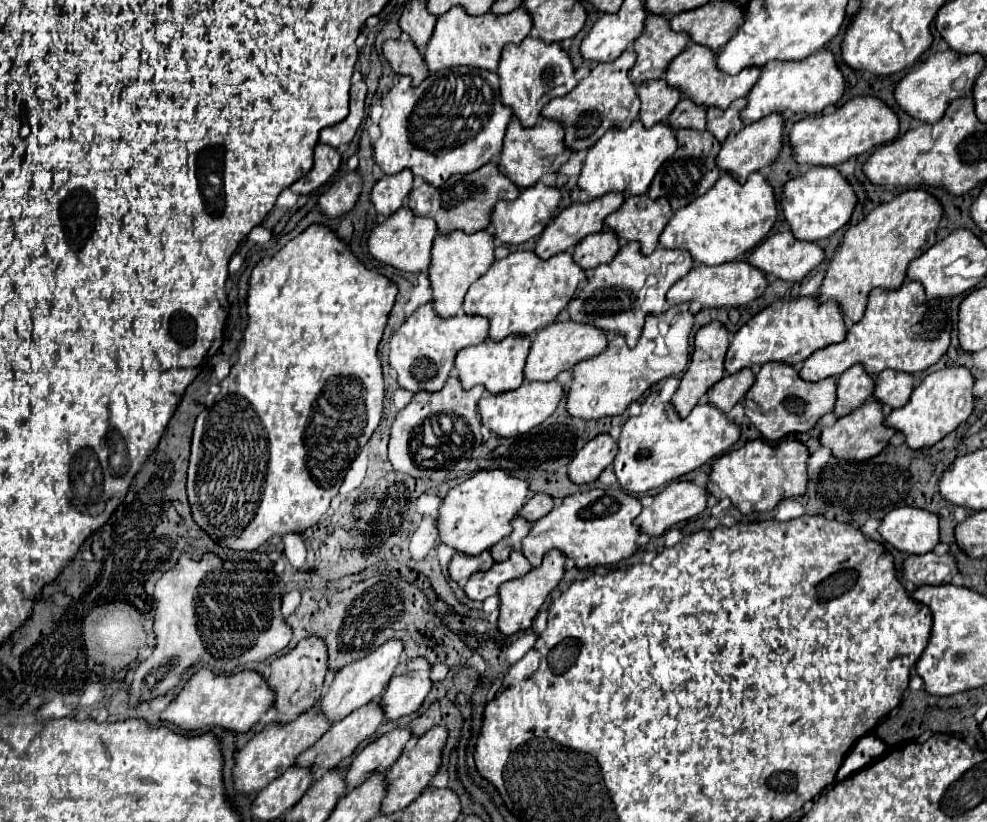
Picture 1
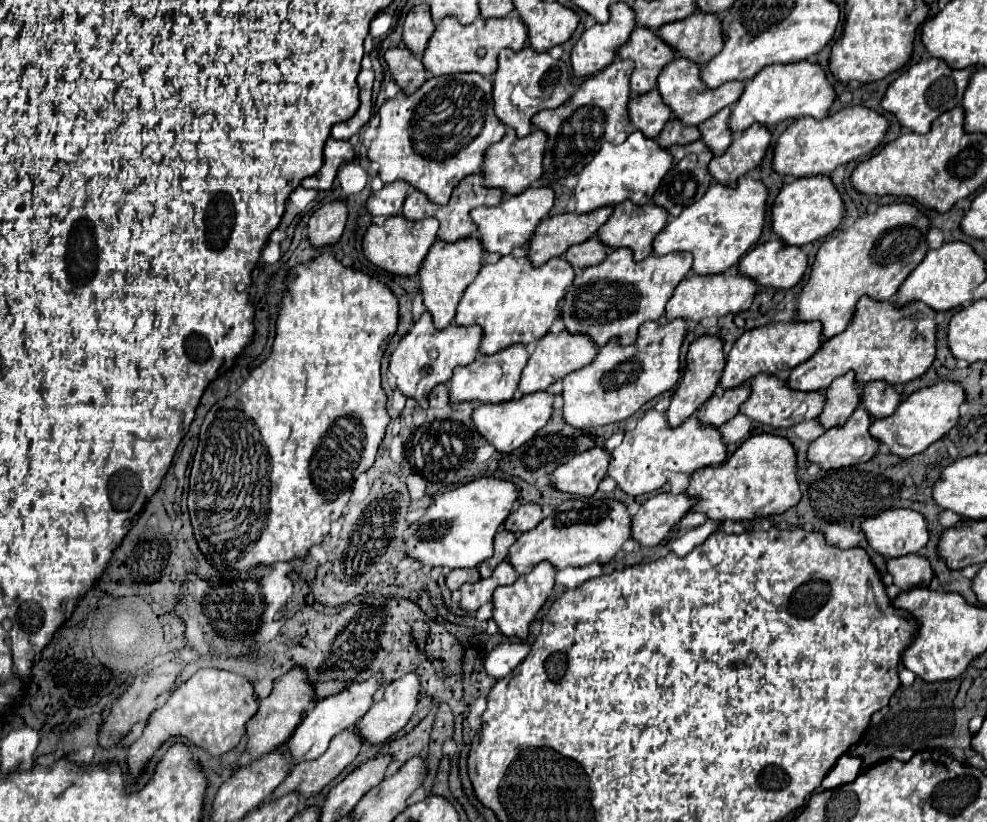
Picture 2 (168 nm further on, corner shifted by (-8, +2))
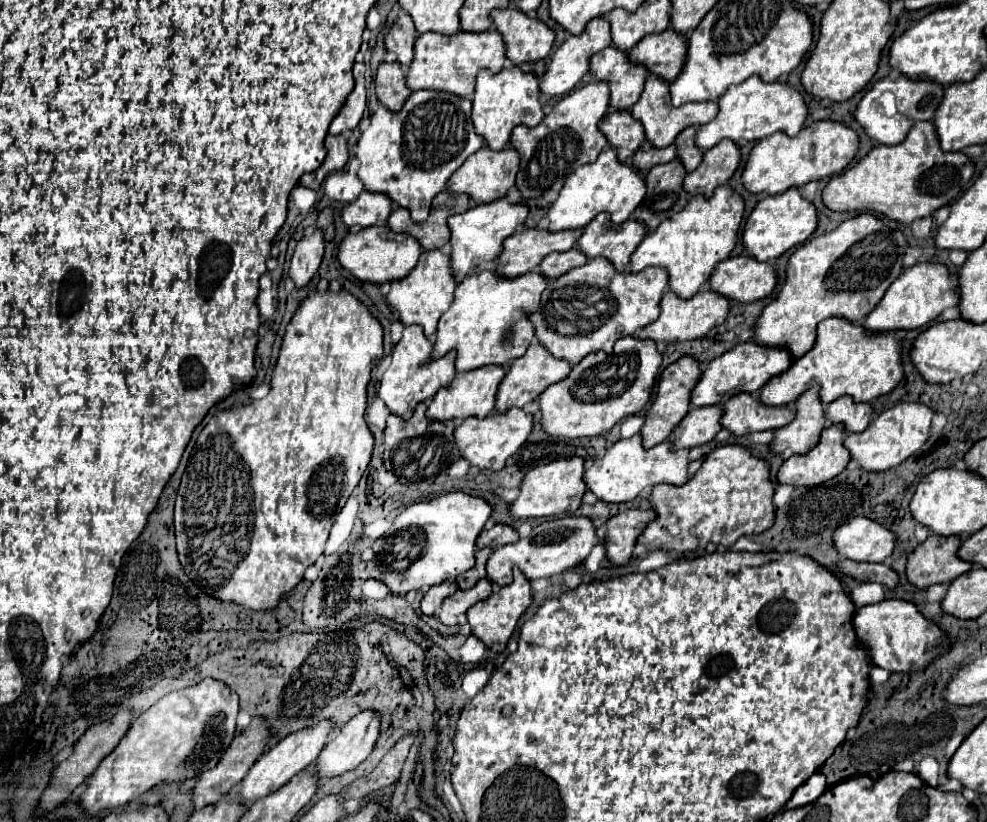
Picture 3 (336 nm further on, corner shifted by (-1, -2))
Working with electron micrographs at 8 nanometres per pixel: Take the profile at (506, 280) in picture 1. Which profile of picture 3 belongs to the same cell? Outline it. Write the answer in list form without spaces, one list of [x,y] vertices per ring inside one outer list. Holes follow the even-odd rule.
[[[491,270],[469,274],[455,290],[455,300],[439,318],[433,358],[445,356],[449,350],[457,352],[457,370],[475,370],[487,364],[511,366],[511,362],[525,354],[535,330],[529,322],[529,312],[539,310],[541,294],[547,288],[547,278],[541,272],[527,272],[517,278],[503,278]]]

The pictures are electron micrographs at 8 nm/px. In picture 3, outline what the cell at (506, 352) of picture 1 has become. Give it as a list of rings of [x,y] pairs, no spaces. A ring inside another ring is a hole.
[[[483,366],[483,370],[471,370],[471,374],[457,374],[455,380],[449,386],[439,388],[435,398],[429,402],[427,418],[431,420],[449,420],[449,418],[463,420],[469,416],[485,418],[495,410],[495,394],[499,390],[499,382],[503,380],[503,376],[505,368],[501,366]]]

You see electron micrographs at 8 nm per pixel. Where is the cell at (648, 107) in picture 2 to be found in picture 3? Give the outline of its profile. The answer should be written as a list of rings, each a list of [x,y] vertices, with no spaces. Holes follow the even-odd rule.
[[[611,110],[603,116],[599,128],[607,136],[609,144],[617,148],[621,162],[627,162],[645,140],[643,126],[631,118],[631,110]]]

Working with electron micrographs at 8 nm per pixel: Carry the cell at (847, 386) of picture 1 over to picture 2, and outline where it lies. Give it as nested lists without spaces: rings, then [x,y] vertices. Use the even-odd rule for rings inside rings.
[[[844,374],[836,378],[828,388],[826,388],[826,402],[824,410],[818,414],[818,424],[824,430],[842,426],[854,408],[858,408],[858,384],[854,382],[854,374]]]

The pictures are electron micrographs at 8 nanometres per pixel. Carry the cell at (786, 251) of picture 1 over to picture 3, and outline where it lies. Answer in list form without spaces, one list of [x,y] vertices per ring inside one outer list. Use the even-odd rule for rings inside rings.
[[[747,254],[719,262],[711,276],[711,290],[741,302],[769,296],[779,284],[779,274],[769,262],[759,262]]]

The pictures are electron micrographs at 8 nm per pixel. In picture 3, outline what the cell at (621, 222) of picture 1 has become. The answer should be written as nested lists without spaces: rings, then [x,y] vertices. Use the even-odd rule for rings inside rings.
[[[599,214],[585,226],[577,246],[589,258],[605,256],[619,272],[625,272],[631,254],[637,250],[645,234],[647,228],[639,226],[639,222],[633,218],[619,226],[611,226],[611,218],[607,218],[607,214]]]

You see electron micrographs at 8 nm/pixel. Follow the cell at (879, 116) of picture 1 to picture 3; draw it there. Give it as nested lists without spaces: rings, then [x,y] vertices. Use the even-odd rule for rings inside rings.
[[[833,120],[815,122],[809,128],[803,128],[795,138],[787,138],[787,134],[771,134],[751,150],[743,172],[743,184],[753,194],[781,194],[791,186],[805,186],[811,180],[821,180],[841,172],[855,158],[857,150],[859,134]]]

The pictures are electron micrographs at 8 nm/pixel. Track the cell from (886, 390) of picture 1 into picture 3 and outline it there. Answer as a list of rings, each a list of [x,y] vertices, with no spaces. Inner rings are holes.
[[[843,396],[831,402],[829,406],[825,406],[825,412],[827,412],[827,420],[831,420],[833,424],[843,422],[849,432],[863,432],[875,414],[871,404],[853,402],[851,396]]]

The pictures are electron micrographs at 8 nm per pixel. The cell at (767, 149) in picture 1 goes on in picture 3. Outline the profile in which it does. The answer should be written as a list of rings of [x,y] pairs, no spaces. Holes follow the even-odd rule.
[[[719,142],[711,150],[705,150],[703,162],[697,170],[689,172],[685,178],[685,190],[689,194],[713,194],[713,190],[725,184],[741,164],[741,150],[733,142]]]

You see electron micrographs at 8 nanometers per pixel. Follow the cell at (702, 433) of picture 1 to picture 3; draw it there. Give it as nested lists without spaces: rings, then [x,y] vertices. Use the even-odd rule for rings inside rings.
[[[637,432],[631,438],[623,438],[615,442],[601,458],[595,458],[589,468],[585,470],[583,480],[587,482],[587,488],[597,494],[599,500],[605,502],[629,502],[637,498],[645,488],[653,488],[661,482],[665,484],[685,484],[689,474],[689,448],[673,450],[673,442],[665,440],[653,448],[643,448],[643,438]]]

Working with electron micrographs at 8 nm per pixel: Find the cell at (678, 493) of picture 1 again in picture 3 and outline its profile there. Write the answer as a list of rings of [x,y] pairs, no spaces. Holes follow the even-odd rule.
[[[633,508],[619,512],[613,516],[607,524],[607,558],[613,564],[627,564],[639,534],[647,528],[649,522],[655,520],[653,510],[643,510],[643,508]]]

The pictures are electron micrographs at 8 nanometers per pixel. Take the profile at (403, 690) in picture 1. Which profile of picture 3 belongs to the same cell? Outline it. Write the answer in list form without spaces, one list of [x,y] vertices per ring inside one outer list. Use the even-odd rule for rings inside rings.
[[[363,710],[351,718],[333,740],[327,742],[323,752],[315,762],[315,770],[321,778],[339,776],[347,770],[357,768],[377,744],[381,732],[381,714],[379,710]]]

